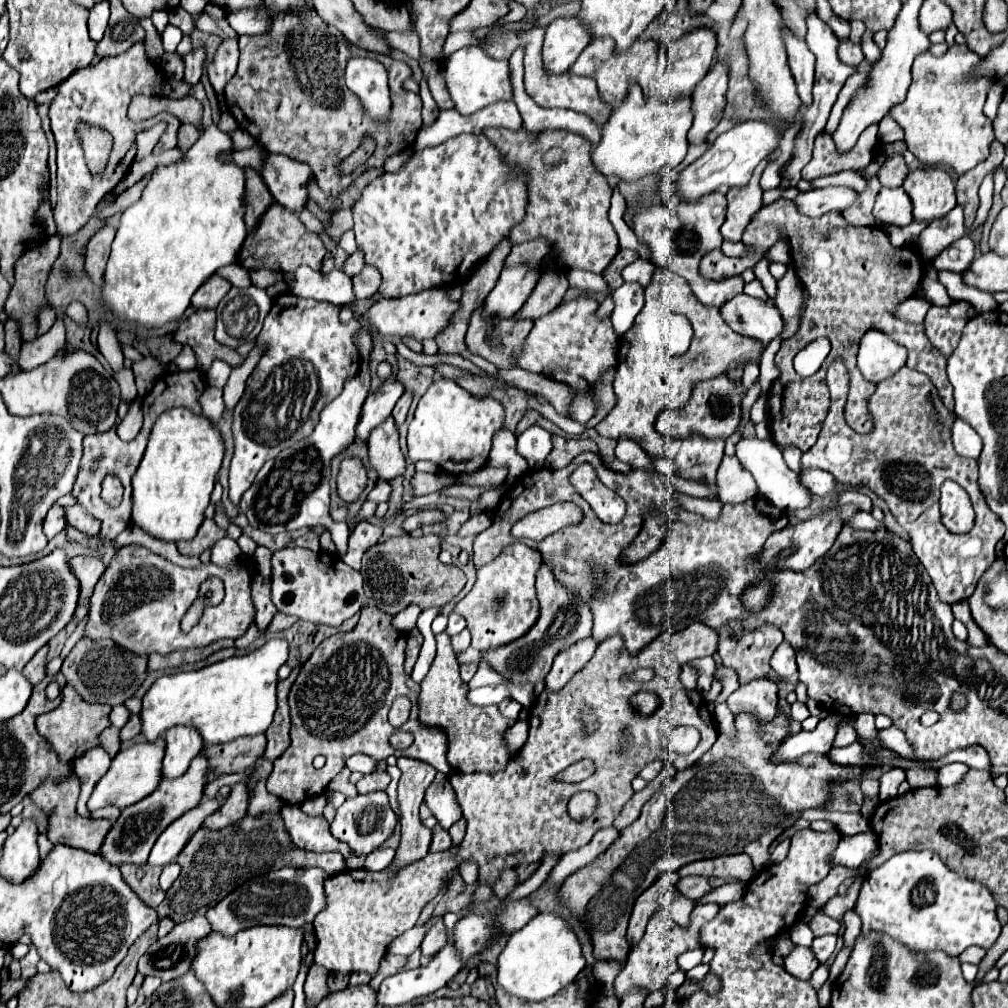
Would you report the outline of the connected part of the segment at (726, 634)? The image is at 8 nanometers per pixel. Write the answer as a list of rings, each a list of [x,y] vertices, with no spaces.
[[[731,622],[723,628],[717,630],[719,632],[719,656],[723,660],[723,666],[727,668],[733,668],[739,676],[739,684],[749,684],[751,680],[755,678],[761,678],[761,676],[767,676],[771,672],[771,656],[775,652],[775,648],[783,642],[783,632],[771,624],[765,624],[765,626],[759,626],[755,632],[751,634],[745,634],[739,626],[739,622]]]

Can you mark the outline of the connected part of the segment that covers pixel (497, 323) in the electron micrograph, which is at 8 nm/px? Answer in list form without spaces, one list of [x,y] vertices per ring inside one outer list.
[[[481,310],[471,316],[471,324],[467,330],[467,350],[477,354],[497,368],[505,370],[515,366],[519,358],[525,338],[533,326],[531,320],[481,320]]]

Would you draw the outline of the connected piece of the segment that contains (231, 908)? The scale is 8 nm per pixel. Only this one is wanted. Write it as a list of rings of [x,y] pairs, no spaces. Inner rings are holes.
[[[285,866],[277,872],[263,874],[257,880],[235,888],[221,902],[209,908],[205,916],[211,922],[211,930],[223,936],[235,936],[239,930],[251,928],[255,924],[283,924],[291,928],[301,928],[305,922],[313,922],[315,914],[323,910],[323,878],[327,878],[327,872],[319,868]]]

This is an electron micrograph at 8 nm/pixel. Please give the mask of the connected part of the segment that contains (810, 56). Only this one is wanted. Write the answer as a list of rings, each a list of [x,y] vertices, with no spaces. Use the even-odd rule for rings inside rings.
[[[787,30],[787,56],[793,78],[797,82],[797,92],[805,106],[813,102],[813,84],[815,84],[815,54],[807,48],[803,40],[797,40]]]

